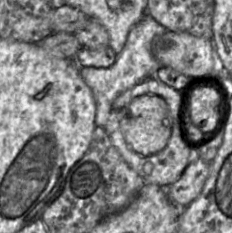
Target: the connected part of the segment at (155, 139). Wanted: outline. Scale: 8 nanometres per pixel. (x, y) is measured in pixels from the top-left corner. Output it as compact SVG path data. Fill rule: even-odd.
M154 94L140 95L121 108L119 123L127 146L142 156L164 149L172 131L168 106Z

